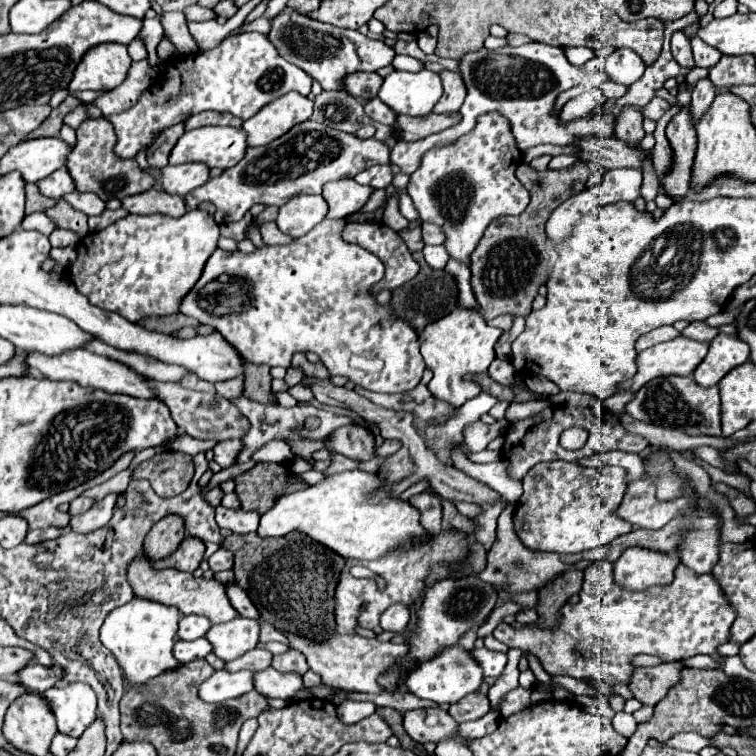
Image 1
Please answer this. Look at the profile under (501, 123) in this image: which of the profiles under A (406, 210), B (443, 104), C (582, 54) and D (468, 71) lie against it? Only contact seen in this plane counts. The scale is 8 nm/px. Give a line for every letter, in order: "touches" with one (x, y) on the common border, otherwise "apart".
A: touches (413, 205)
B: apart
C: apart
D: touches (470, 131)

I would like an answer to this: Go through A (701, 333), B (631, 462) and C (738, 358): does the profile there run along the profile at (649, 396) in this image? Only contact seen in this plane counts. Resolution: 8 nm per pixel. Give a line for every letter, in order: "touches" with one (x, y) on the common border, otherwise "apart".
A: apart
B: apart
C: touches (700, 385)

